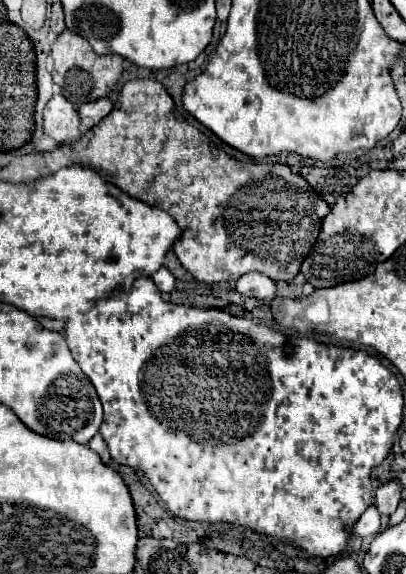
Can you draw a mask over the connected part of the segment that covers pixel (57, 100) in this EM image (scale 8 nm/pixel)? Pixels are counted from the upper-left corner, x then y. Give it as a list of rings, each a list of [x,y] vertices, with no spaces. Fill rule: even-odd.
[[[56,90],[54,98],[44,108],[44,134],[58,140],[58,144],[74,142],[80,138],[80,118],[76,106]]]

